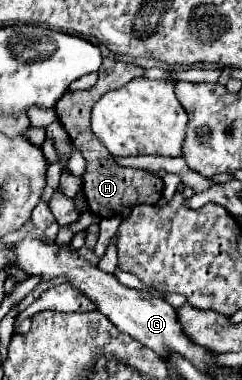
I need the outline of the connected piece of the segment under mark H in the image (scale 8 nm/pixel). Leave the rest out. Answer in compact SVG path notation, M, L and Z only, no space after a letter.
M103 58L103 64L99 68L99 80L93 88L81 90L81 92L65 92L65 96L61 96L61 100L55 104L57 120L63 124L63 128L67 130L67 134L71 138L71 144L83 154L83 158L87 162L87 170L83 174L83 194L85 194L89 210L99 218L119 216L125 208L131 208L135 204L157 204L163 196L161 176L145 172L145 170L121 168L113 160L113 156L107 152L107 148L93 136L93 132L89 128L89 116L91 116L93 104L105 92L121 88L129 80L133 80L137 76L143 76L143 74L145 74L145 68L141 68L137 64L127 64L127 62L113 60L113 58Z

